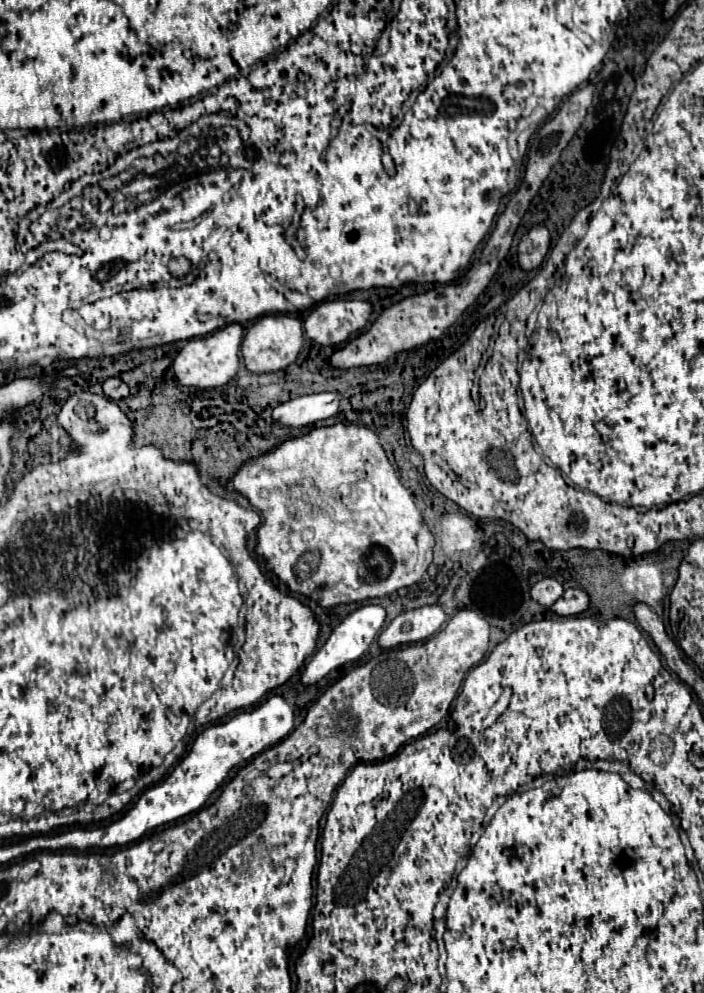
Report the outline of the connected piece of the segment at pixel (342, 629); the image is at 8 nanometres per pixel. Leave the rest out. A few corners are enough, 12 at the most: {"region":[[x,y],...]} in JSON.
{"region":[[357,608],[307,662],[301,682],[316,684],[355,662],[377,638],[385,610]]}

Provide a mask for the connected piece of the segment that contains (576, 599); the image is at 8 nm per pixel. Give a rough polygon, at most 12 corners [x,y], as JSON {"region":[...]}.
{"region":[[569,588],[551,606],[559,616],[575,616],[587,610],[585,590]]}

